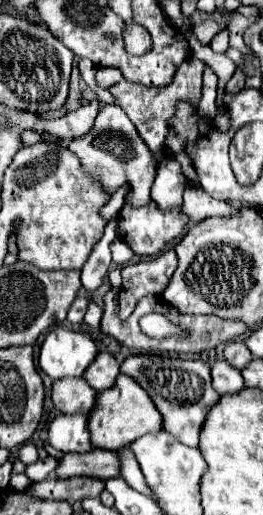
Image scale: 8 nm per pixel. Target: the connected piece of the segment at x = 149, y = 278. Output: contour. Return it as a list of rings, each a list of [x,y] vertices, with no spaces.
[[[167,249],[149,261],[125,265],[121,269],[123,285],[119,289],[119,305],[121,305],[119,315],[121,315],[121,319],[127,319],[133,313],[137,301],[143,295],[149,295],[149,293],[159,295],[167,287],[175,269],[177,269],[175,249]]]

